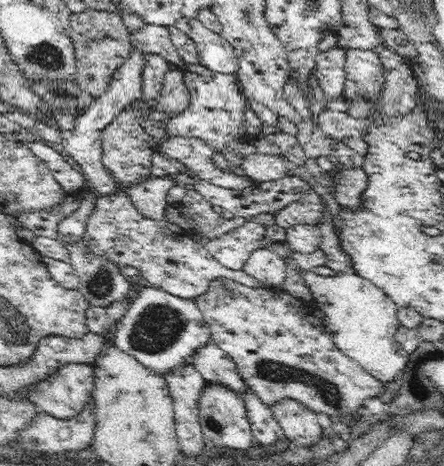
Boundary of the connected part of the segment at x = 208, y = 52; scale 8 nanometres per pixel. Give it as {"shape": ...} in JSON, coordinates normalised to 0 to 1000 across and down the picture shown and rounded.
{"shape":[[[405,34],[390,58],[437,88],[450,114],[450,137],[505,159],[534,152],[538,129],[529,103],[498,71],[468,64],[441,36]]]}

